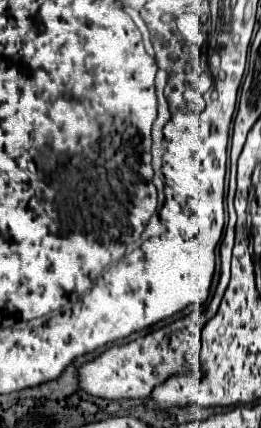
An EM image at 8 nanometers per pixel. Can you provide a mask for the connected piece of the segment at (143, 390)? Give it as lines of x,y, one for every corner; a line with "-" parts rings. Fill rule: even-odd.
228,285
224,287
224,291
215,290
206,306
204,315
200,315
200,313
186,315
184,319
178,319
166,327
160,327
146,335
140,335
134,341
128,341
124,345
112,345
110,349
106,349
92,361
80,365
76,371
78,389
82,393
86,393
90,397
98,397
98,399
146,399
154,387
162,385
170,375
182,371
188,335
192,335
194,329
198,329
198,337
200,337
202,325
217,313
227,287

